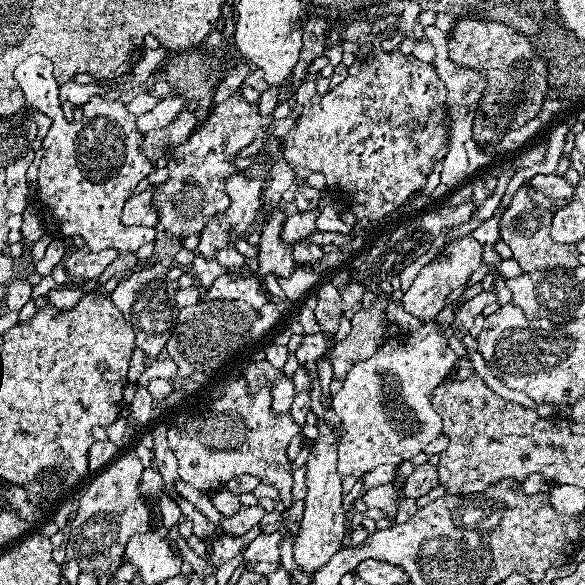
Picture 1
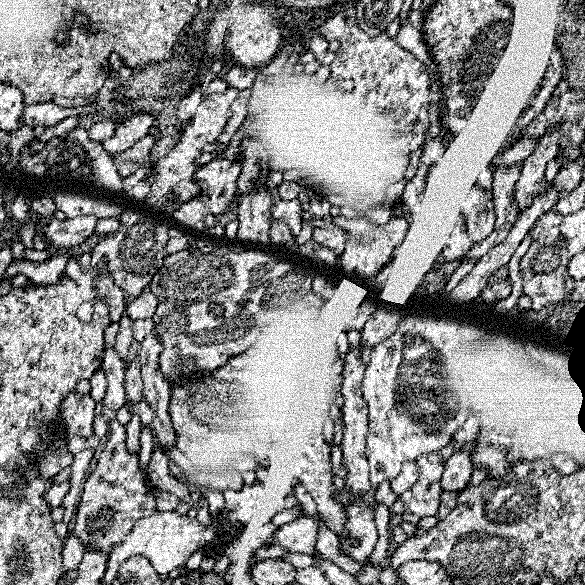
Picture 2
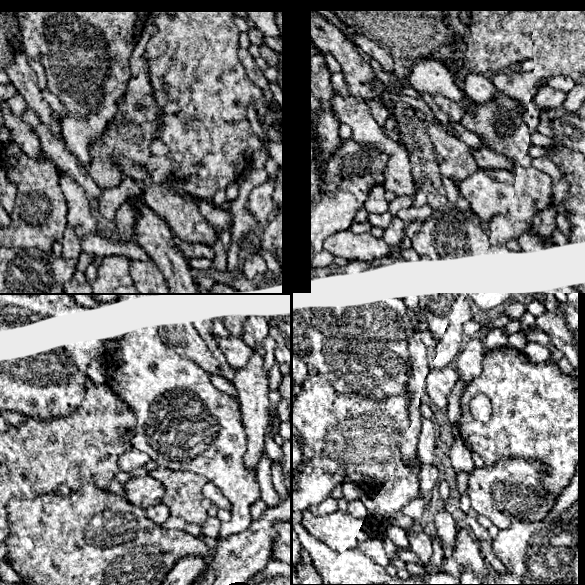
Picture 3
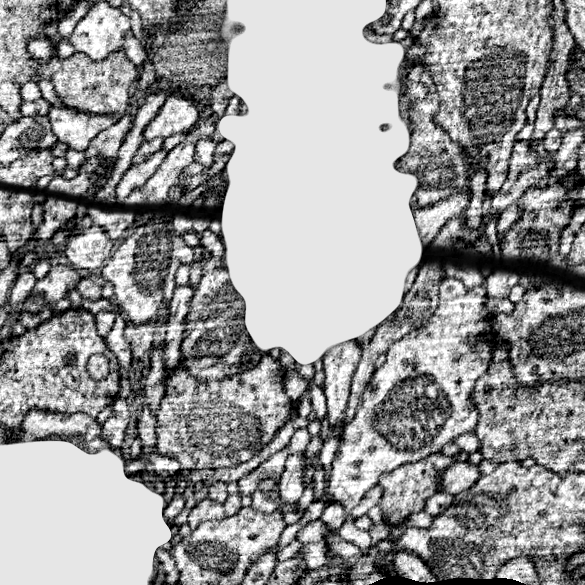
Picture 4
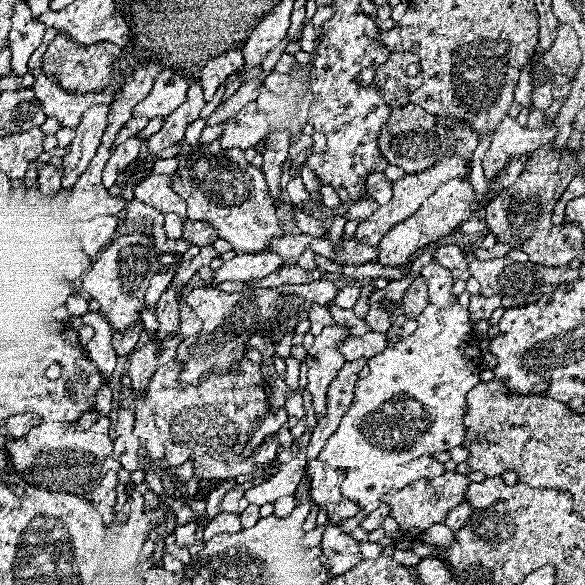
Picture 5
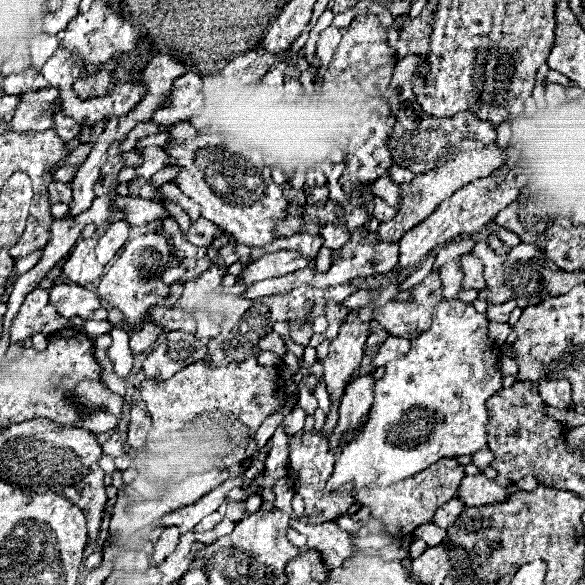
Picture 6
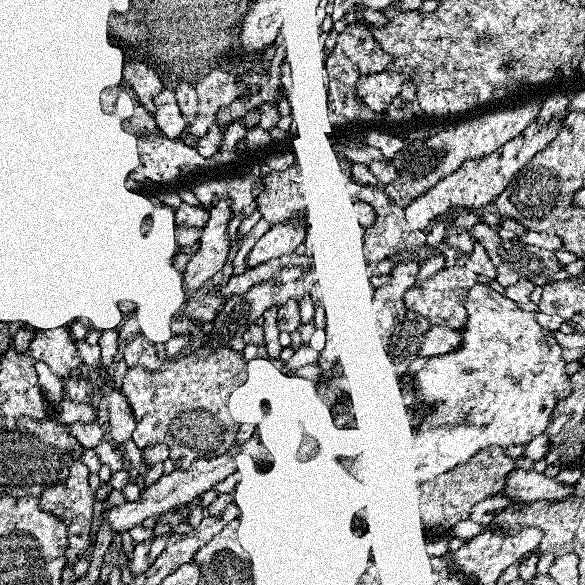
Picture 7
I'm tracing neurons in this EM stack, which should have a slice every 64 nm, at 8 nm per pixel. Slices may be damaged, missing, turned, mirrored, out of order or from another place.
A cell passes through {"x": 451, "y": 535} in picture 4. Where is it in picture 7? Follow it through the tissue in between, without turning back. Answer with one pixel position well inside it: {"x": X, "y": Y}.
{"x": 584, "y": 523}

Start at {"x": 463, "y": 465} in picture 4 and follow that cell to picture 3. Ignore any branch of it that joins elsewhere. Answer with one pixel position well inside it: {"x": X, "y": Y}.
{"x": 142, "y": 491}

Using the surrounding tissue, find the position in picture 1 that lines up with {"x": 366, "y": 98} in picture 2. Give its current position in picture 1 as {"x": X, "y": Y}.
{"x": 383, "y": 106}

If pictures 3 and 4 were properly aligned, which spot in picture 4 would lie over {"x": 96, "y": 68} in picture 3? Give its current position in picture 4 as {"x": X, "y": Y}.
{"x": 475, "y": 107}

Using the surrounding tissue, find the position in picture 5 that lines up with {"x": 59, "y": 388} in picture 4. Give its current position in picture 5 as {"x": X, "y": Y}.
{"x": 41, "y": 398}

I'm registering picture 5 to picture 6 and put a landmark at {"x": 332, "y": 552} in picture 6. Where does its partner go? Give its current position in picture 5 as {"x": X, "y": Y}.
{"x": 348, "y": 555}

